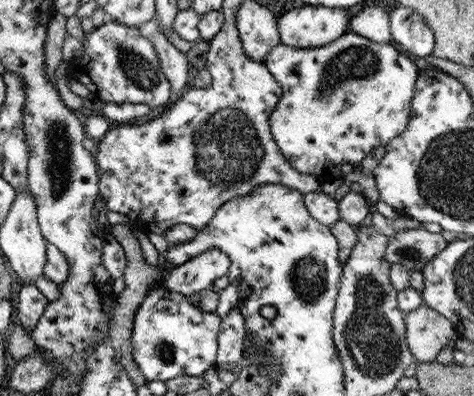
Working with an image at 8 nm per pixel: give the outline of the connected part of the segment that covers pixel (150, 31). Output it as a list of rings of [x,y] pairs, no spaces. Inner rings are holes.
[[[156,18],[140,25],[140,34],[152,42],[157,53],[162,72],[168,77],[174,97],[180,95],[188,86],[188,58],[186,53],[177,50],[161,30]]]

